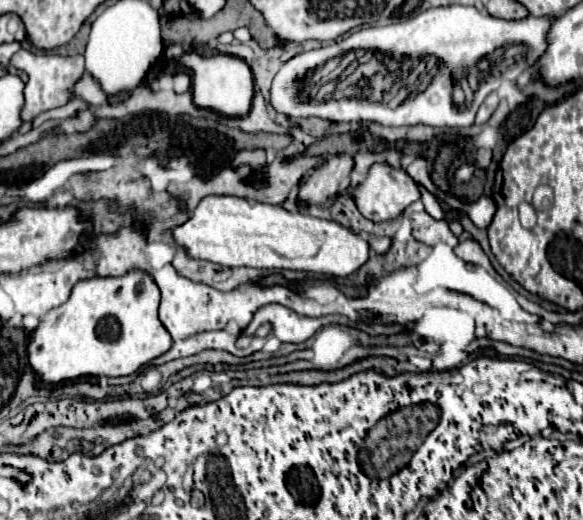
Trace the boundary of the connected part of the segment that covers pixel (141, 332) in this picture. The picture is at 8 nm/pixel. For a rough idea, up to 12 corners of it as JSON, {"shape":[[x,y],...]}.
{"shape":[[142,270],[80,280],[32,332],[46,384],[128,376],[162,356]]}

